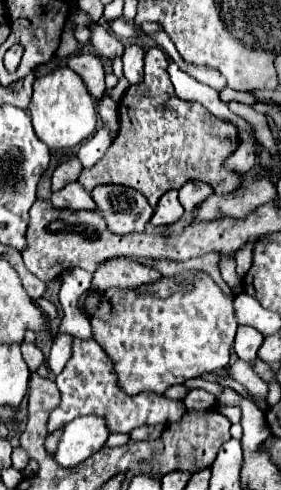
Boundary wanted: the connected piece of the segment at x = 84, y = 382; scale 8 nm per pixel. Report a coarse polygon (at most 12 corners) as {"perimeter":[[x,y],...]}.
{"perimeter":[[94,339],[72,341],[48,435],[80,415],[110,433],[180,421],[184,403],[128,397]]}

